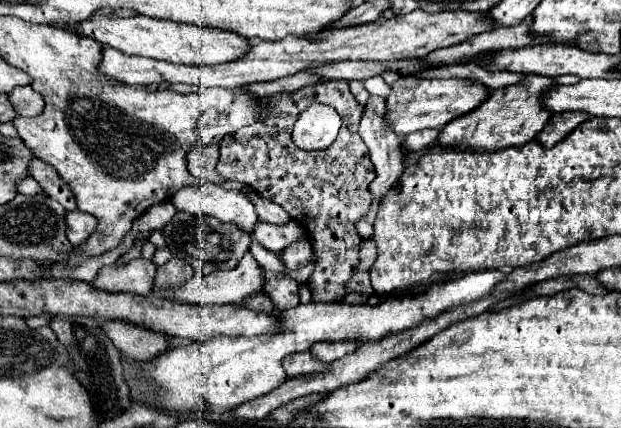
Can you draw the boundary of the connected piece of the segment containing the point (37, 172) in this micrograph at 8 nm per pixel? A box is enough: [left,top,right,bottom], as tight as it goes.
[28,159,76,211]

